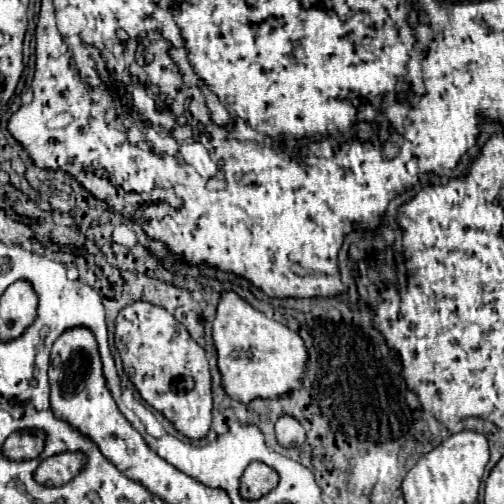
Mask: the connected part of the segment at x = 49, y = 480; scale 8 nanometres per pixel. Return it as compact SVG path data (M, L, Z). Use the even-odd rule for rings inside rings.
M64 452L42 460L34 472L34 480L42 486L62 486L72 480L80 468L84 466L84 458L80 452Z

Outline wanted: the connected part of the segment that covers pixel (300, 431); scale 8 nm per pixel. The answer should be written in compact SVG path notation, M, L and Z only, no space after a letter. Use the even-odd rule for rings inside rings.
M282 416L276 422L276 440L284 448L302 446L306 440L306 432L298 420L292 420L292 416Z

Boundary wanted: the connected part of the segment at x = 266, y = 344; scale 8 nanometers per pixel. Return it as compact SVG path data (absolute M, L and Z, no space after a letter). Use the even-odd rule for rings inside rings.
M222 292L212 338L218 352L222 388L232 400L248 404L256 398L280 398L302 386L310 360L302 336L288 326L266 318L260 310L252 308L238 294Z

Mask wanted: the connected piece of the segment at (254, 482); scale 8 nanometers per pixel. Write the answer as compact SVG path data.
M252 462L240 480L240 496L246 500L258 500L266 496L272 488L278 484L278 474L276 470L268 468L266 464Z

